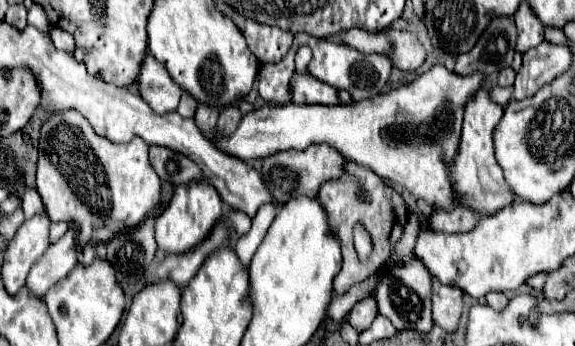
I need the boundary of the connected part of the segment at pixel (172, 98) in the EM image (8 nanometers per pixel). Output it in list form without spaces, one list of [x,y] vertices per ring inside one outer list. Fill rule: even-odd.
[[[149,53],[145,55],[141,69],[139,69],[139,95],[143,101],[157,113],[171,113],[177,111],[181,87],[165,73],[163,65],[155,61]]]

